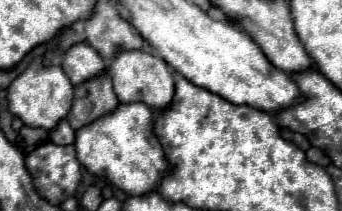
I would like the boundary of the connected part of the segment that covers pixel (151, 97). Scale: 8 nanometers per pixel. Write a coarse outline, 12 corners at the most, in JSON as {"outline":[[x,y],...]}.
{"outline":[[150,52],[110,60],[124,104],[166,108],[174,96],[170,66]]}

